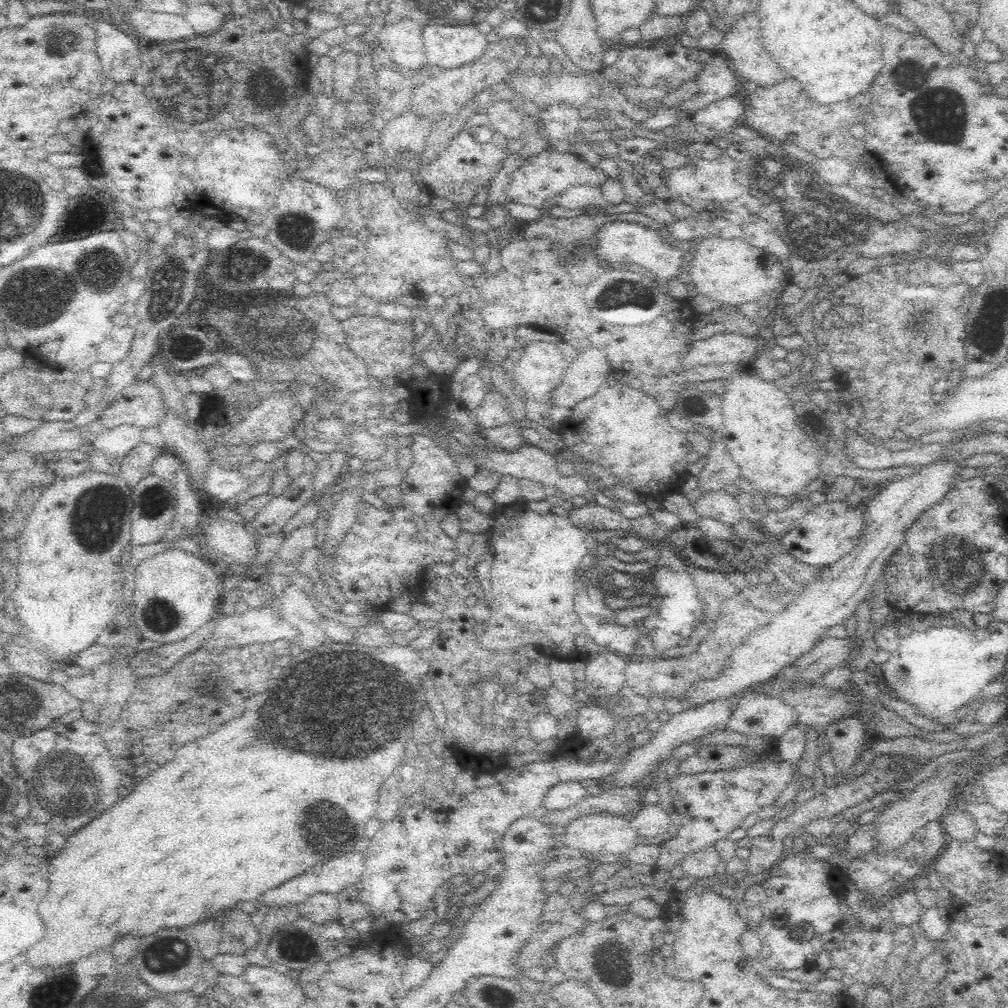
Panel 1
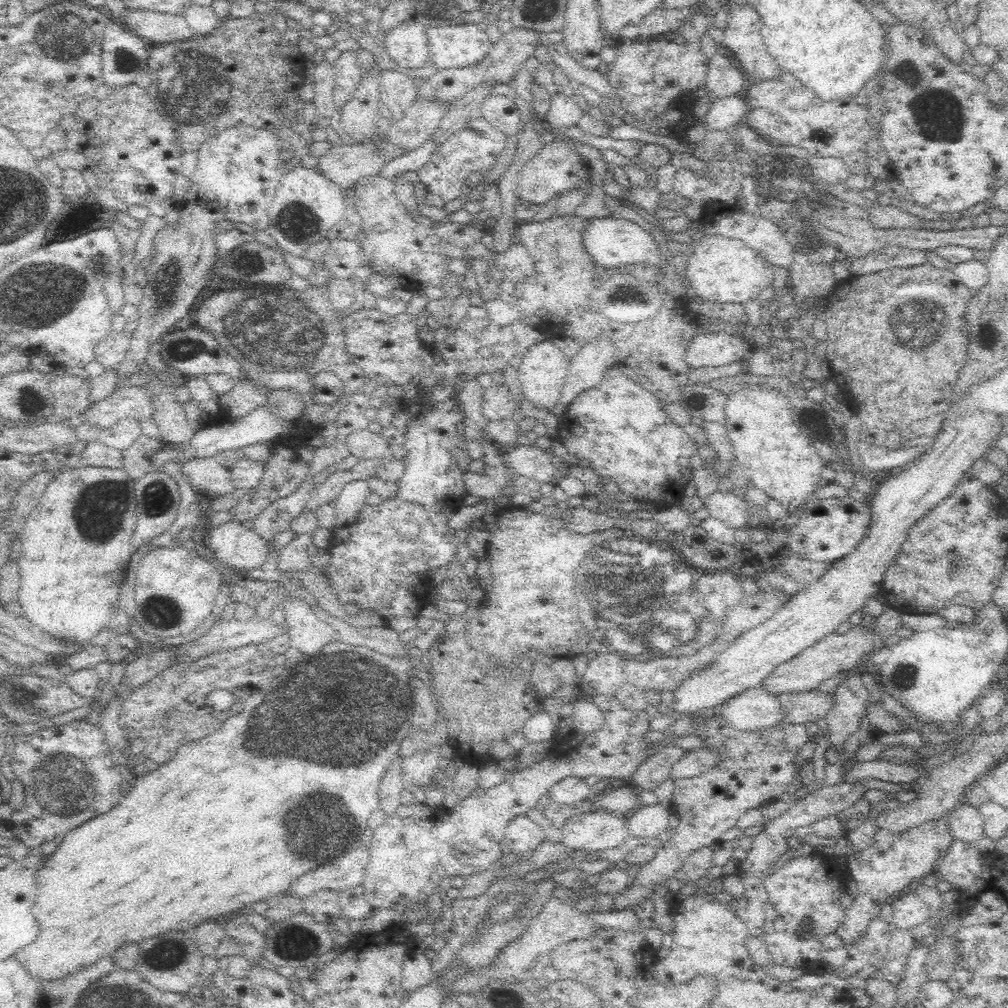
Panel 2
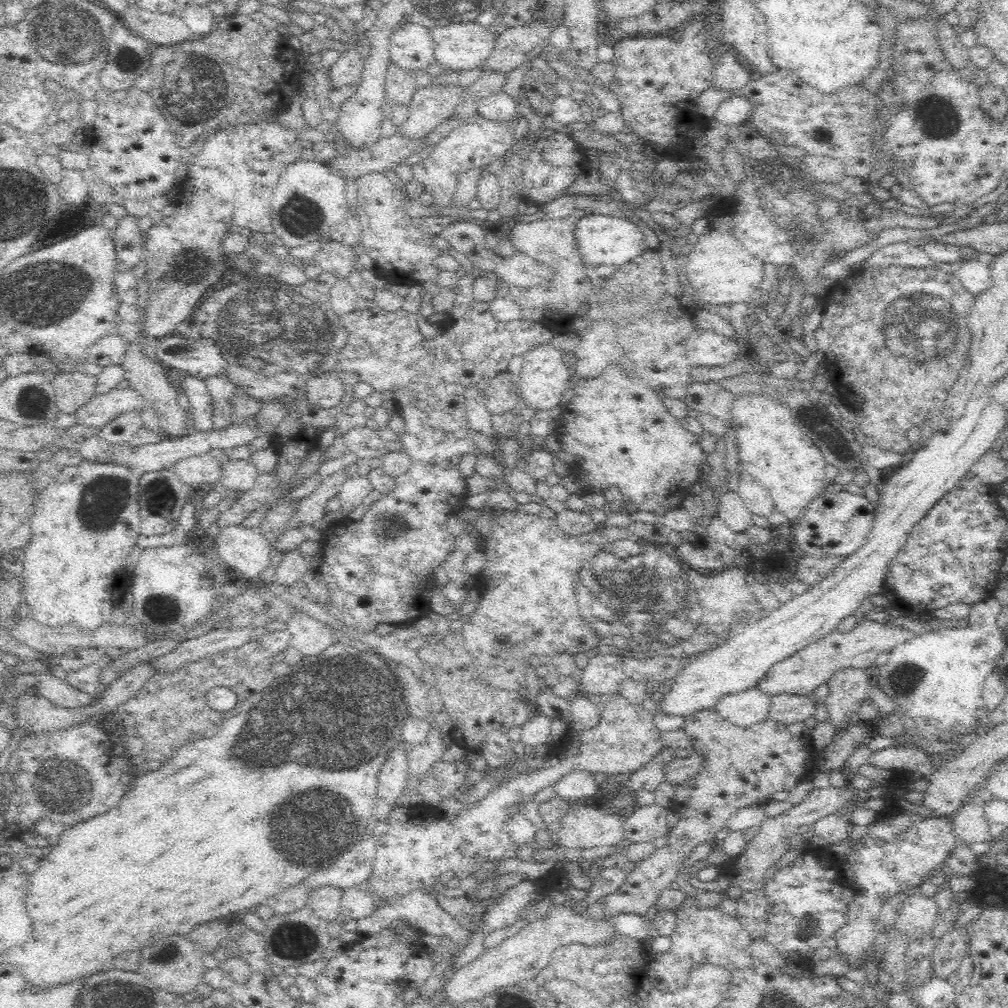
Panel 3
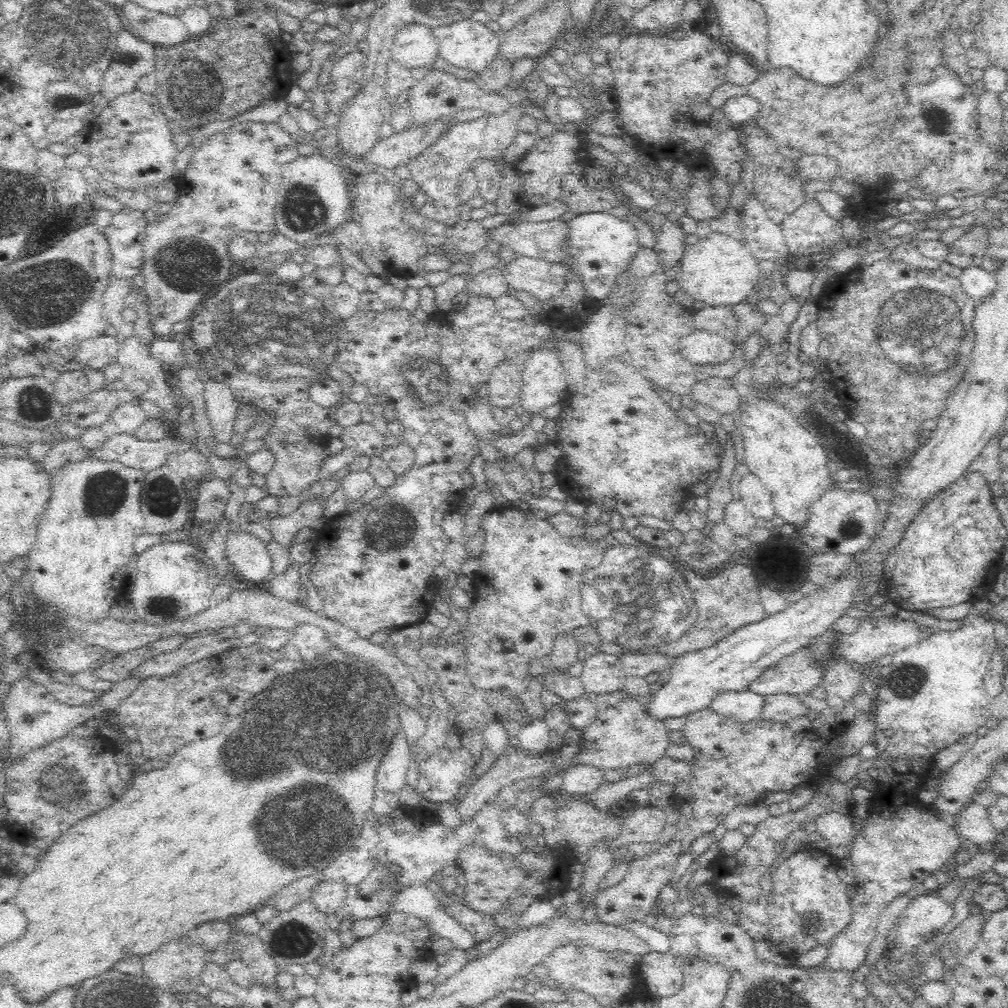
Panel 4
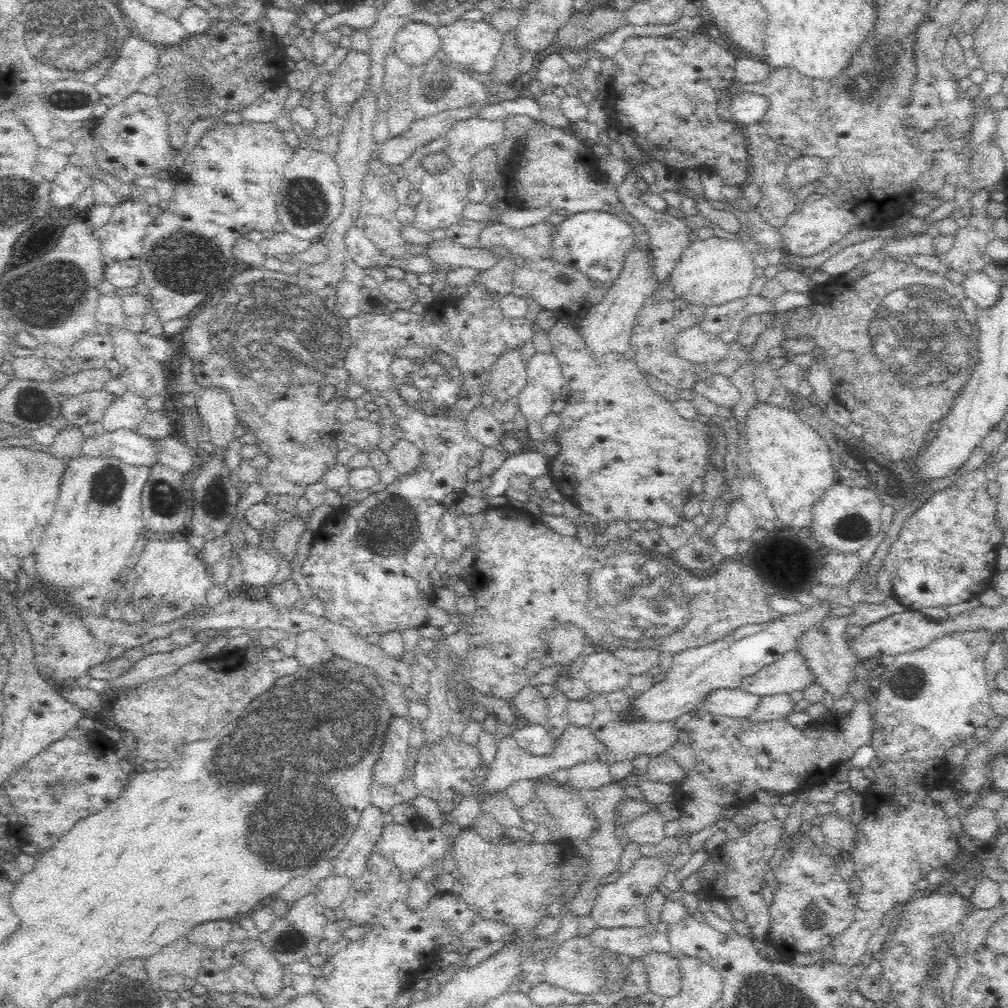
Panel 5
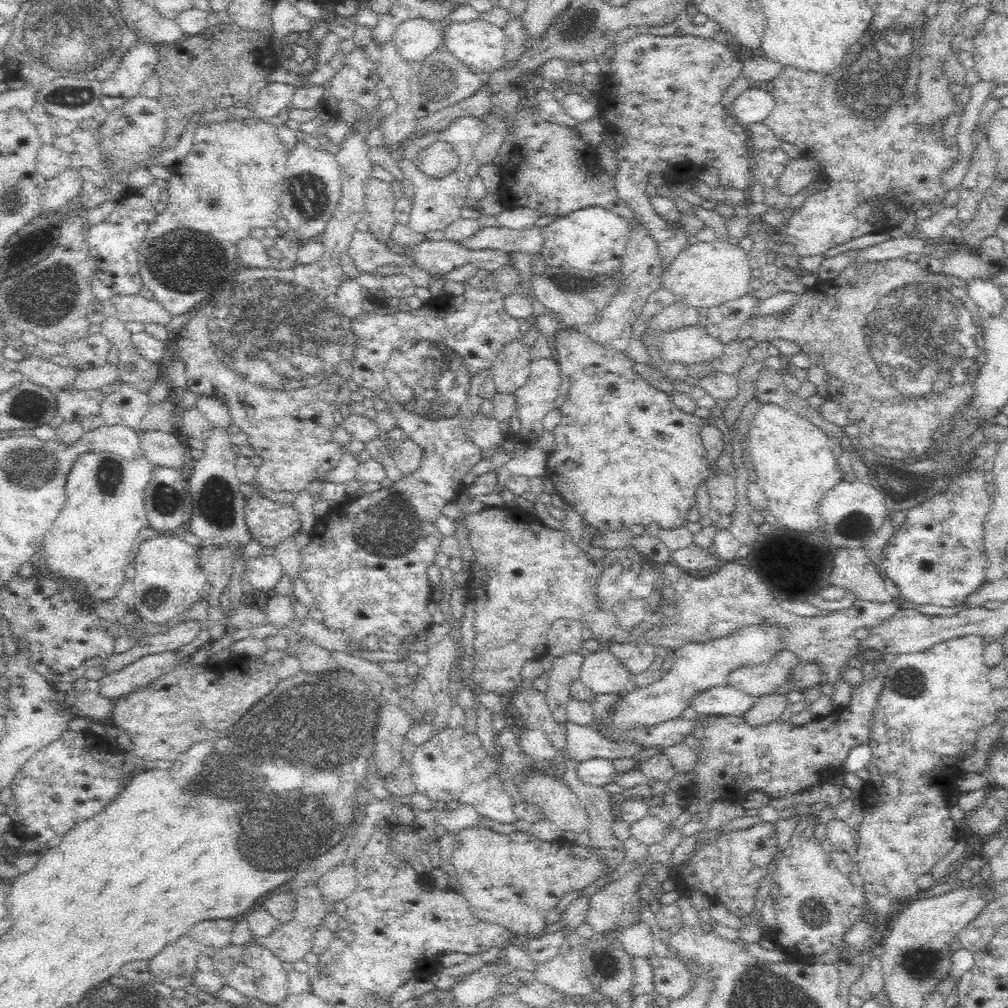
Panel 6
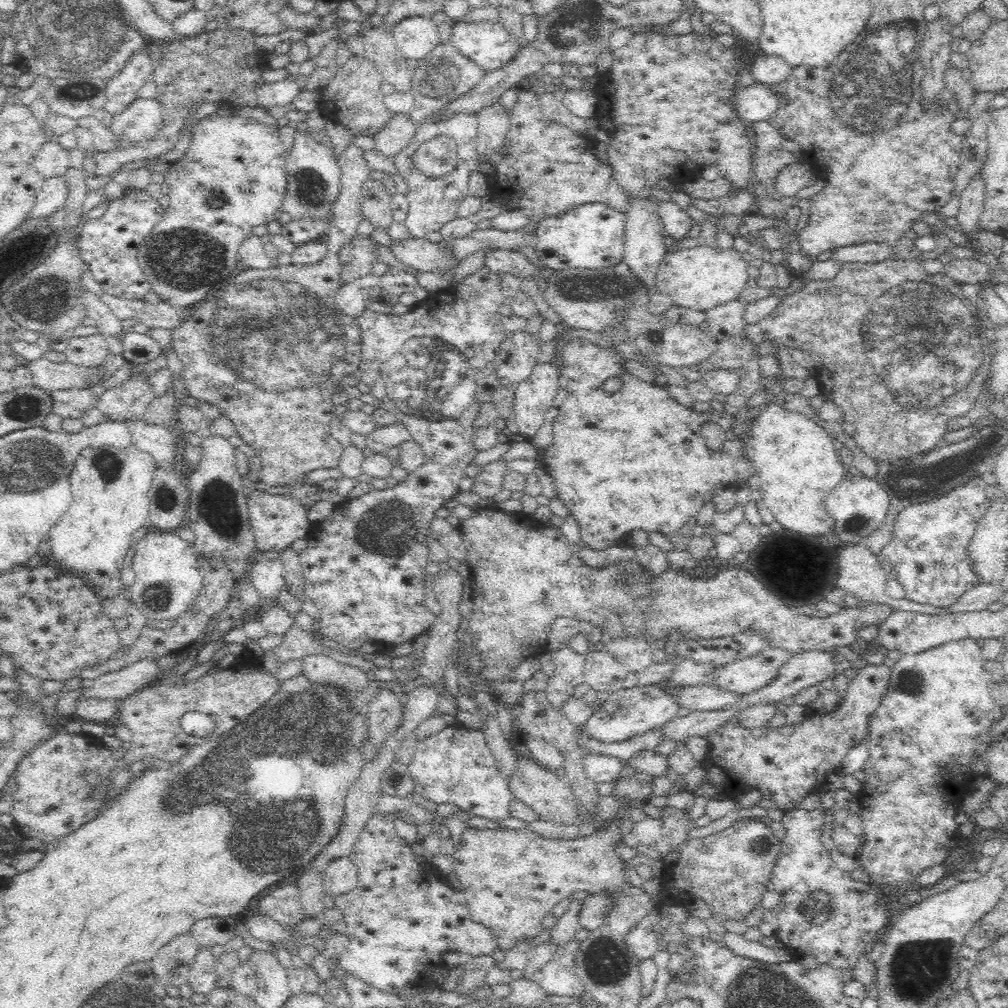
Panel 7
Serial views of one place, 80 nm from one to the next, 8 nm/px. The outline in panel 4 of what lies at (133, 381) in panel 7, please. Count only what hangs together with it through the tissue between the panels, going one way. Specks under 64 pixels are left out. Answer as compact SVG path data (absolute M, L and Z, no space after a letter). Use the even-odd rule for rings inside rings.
M133 399L132 402L124 402L122 406L114 408L110 418L99 429L106 438L117 433L134 434L138 426L146 420L146 414L141 409L138 399Z

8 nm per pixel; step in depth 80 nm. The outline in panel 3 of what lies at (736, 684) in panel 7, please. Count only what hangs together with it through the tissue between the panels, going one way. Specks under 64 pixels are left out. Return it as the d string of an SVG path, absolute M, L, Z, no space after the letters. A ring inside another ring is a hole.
M866 619L846 634L837 630L831 632L816 643L806 646L802 651L790 656L786 661L772 665L762 680L756 684L756 689L769 697L780 694L798 696L812 694L818 686L825 685L836 670L848 667L864 669L867 666L873 666L879 654L889 654L894 648L911 640L914 635L912 631L903 627L878 624L878 622Z

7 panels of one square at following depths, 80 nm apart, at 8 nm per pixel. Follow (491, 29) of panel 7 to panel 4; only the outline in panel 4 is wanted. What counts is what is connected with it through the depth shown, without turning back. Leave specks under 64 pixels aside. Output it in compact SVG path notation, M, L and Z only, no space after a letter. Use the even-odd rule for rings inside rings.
M464 2L464 8L468 10L468 19L458 22L434 27L431 29L432 34L440 41L440 50L438 56L446 60L448 64L464 70L473 70L476 73L482 72L488 68L488 65L496 58L501 35L488 29L486 24L479 23L470 18L478 9L482 9L484 2Z

